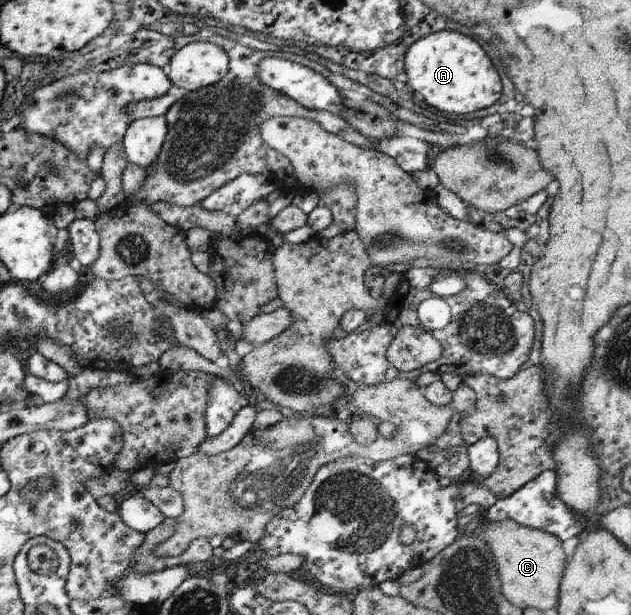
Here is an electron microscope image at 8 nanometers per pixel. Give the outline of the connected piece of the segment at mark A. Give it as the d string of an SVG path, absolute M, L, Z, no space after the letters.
M454 30L428 34L408 48L404 59L409 87L422 93L426 103L440 111L468 115L500 99L500 75L480 43L468 35Z

